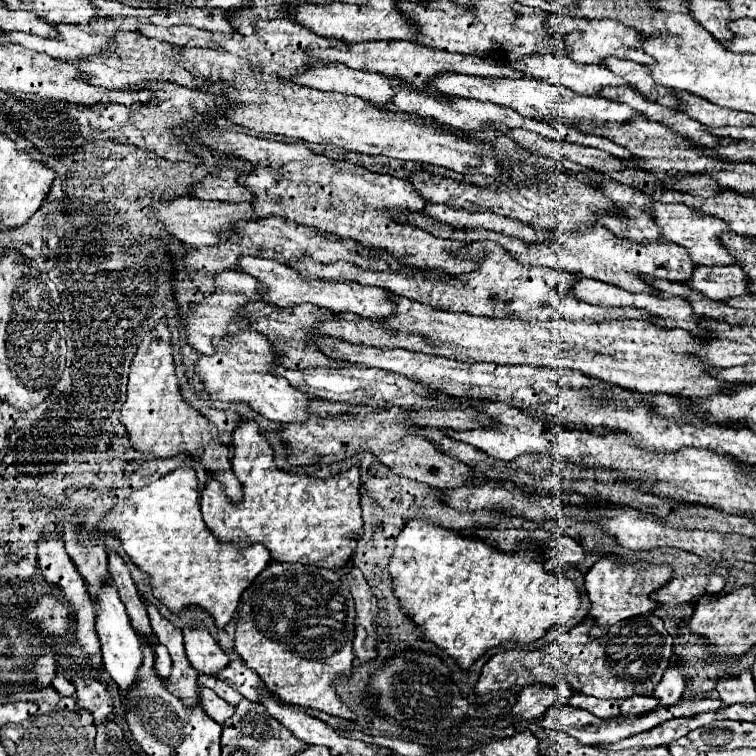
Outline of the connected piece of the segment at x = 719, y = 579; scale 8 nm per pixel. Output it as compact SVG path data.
M688 575L674 577L664 587L656 589L652 599L666 605L680 605L688 601L698 601L704 593L722 591L726 579L722 575Z

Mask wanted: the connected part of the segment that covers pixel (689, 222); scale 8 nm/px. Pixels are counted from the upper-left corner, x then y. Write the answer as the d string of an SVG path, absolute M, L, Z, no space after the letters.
M662 201L654 203L652 215L656 223L664 229L662 237L676 245L686 247L694 263L698 265L736 265L736 257L730 255L730 251L722 245L722 239L720 239L722 233L730 231L726 221L712 217L712 215L704 215L702 211L690 209L684 203L662 203Z

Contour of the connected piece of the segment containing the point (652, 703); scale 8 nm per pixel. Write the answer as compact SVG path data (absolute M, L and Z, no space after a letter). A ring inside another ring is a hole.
M632 695L632 699L624 699L620 703L620 711L622 715L630 717L630 715L642 715L642 713L648 713L656 707L656 697L654 695Z

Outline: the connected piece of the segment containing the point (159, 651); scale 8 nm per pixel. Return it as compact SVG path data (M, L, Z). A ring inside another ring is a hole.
M158 643L156 645L156 673L166 679L170 675L170 669L172 669L172 661L170 661L170 655L168 655L168 649Z

